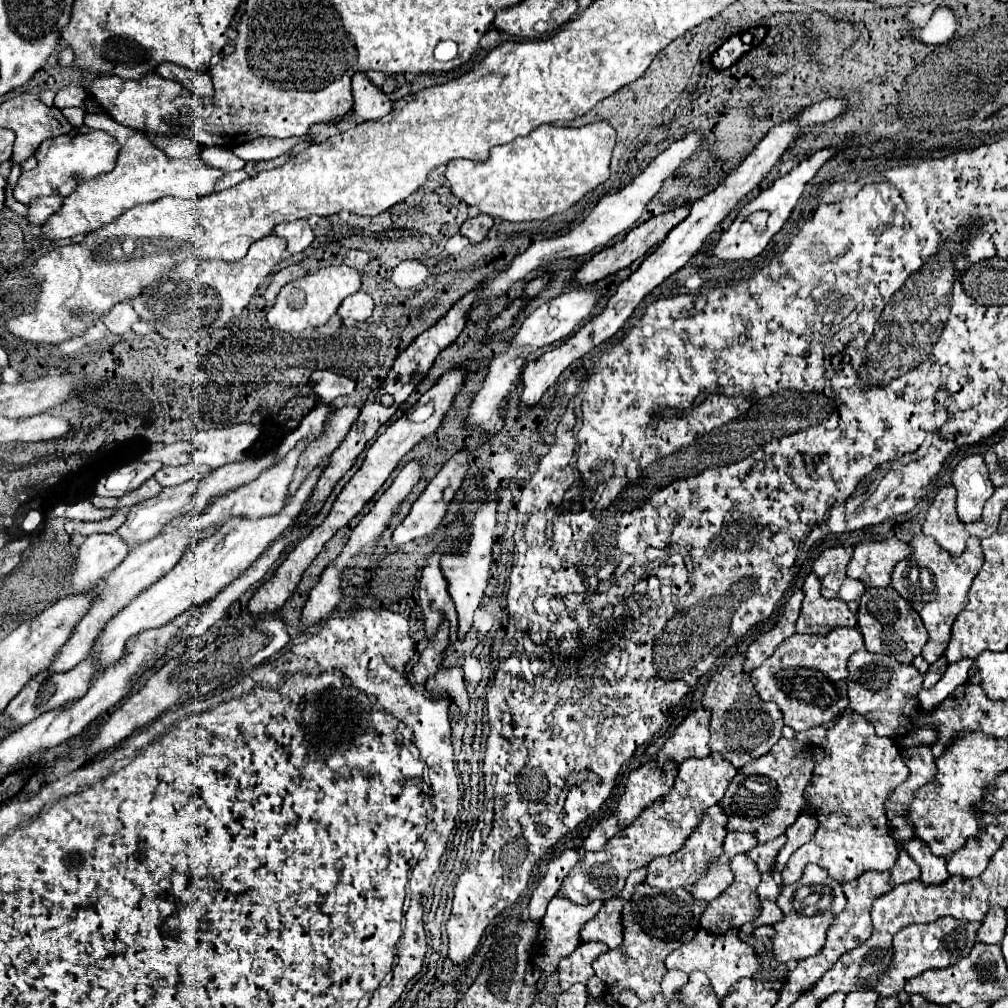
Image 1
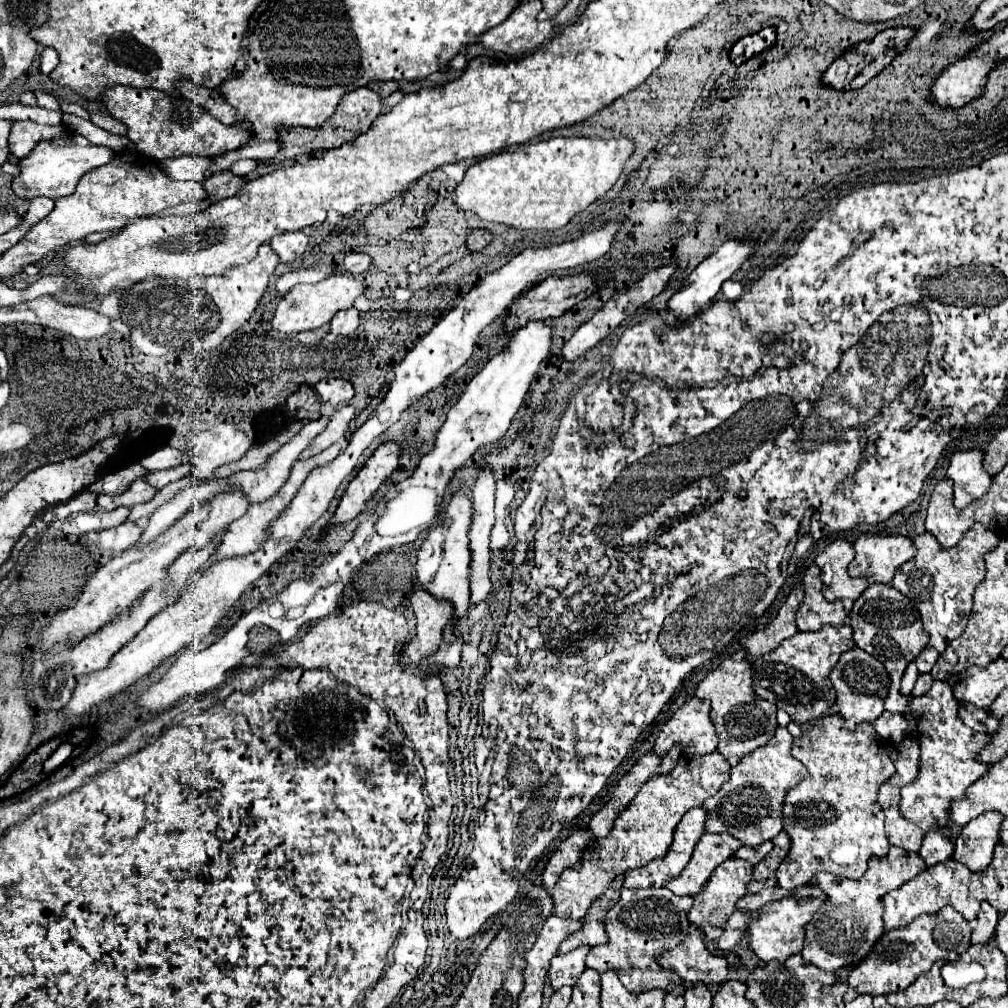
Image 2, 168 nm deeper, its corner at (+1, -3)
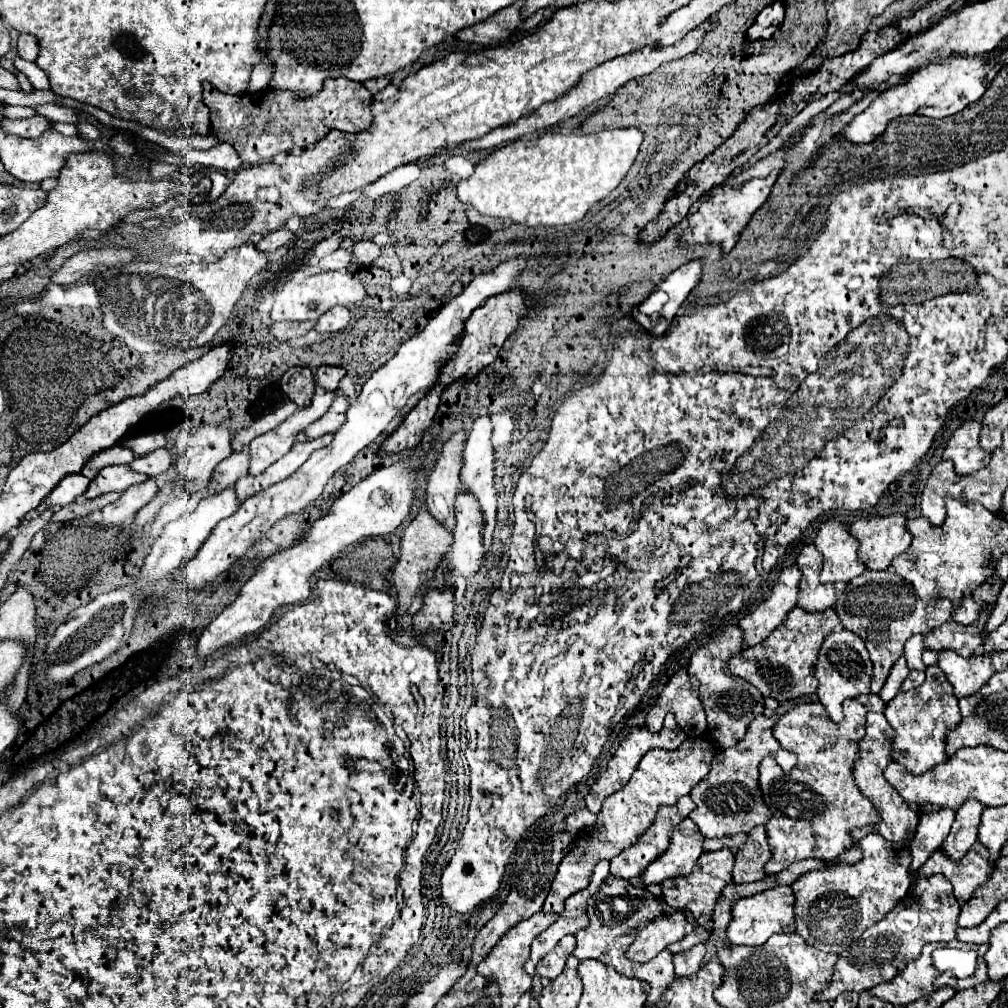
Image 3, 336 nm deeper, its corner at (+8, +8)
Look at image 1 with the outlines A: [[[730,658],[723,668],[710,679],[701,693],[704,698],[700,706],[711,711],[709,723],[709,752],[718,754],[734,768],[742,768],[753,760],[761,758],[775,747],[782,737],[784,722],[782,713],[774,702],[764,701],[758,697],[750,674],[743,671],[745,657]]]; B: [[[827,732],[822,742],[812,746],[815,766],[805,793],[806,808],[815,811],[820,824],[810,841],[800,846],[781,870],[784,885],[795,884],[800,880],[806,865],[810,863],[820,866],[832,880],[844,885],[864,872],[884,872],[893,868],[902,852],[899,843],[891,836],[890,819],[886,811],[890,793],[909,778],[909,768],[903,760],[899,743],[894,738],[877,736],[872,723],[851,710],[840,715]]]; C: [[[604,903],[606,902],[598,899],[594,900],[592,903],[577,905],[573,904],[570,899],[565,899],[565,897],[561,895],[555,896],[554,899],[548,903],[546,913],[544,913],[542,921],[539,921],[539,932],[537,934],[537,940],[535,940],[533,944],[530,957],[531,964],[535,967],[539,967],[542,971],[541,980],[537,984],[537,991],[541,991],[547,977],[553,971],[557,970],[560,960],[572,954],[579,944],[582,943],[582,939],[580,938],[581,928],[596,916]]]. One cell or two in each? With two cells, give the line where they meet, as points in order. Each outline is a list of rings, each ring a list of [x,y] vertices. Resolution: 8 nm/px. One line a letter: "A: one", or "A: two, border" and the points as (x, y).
A: one
B: one
C: one

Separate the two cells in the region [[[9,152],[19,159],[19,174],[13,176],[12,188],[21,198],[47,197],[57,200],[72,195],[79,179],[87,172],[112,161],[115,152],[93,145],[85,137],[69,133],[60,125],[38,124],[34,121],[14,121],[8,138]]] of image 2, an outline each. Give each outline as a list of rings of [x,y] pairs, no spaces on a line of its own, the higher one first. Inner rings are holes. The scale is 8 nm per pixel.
[[[14,121],[8,138],[9,152],[17,159],[24,159],[34,150],[37,143],[68,136],[69,130],[60,125],[38,124],[34,121]]]
[[[69,133],[64,138],[45,140],[37,143],[26,158],[19,160],[19,174],[12,180],[13,192],[26,199],[43,196],[57,200],[72,195],[83,175],[109,163],[115,154],[107,147],[93,145],[79,134]]]

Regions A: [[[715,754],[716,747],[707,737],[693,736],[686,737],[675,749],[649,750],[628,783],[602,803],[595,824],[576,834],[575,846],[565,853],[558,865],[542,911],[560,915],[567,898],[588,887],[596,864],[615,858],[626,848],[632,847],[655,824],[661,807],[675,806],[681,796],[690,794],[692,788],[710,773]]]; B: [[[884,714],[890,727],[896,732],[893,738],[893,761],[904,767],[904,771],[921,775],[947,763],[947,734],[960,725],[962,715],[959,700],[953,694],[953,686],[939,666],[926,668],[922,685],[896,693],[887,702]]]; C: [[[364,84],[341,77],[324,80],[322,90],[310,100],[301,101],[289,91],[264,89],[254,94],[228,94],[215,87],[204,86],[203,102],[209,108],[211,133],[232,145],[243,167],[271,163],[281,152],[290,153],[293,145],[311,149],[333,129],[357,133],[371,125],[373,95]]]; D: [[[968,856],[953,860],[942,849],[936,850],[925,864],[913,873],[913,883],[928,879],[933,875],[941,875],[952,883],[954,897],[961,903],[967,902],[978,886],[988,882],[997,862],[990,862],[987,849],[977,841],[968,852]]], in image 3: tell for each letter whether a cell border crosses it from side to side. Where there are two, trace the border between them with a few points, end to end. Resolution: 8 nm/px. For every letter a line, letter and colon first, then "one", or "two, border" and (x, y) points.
A: one
B: one
C: one
D: one

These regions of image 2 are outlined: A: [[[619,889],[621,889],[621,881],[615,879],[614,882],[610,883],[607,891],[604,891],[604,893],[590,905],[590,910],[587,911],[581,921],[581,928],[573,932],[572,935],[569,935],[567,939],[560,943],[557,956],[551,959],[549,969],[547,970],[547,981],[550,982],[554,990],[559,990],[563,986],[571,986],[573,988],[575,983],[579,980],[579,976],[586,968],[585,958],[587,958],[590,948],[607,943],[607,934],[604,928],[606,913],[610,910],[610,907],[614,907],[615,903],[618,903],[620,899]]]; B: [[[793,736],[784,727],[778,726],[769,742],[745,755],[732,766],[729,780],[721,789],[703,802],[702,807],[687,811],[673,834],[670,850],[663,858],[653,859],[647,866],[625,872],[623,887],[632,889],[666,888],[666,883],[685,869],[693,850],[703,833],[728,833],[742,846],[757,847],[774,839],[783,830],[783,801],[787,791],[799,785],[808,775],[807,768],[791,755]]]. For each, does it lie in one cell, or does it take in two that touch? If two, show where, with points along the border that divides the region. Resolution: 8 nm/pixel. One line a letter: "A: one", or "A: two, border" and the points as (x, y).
A: two, border (590, 947), (587, 944), (583, 944), (564, 954), (557, 955)
B: two, border (702, 807), (706, 812), (705, 832)

